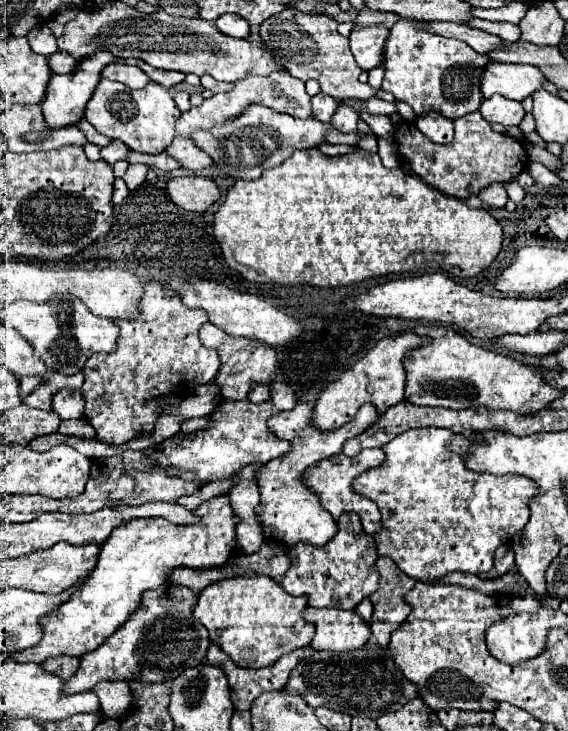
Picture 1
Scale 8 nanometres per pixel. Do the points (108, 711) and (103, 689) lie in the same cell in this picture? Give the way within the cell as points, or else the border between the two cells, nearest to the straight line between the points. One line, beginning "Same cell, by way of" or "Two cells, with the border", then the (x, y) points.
Same cell, by way of (107, 700)

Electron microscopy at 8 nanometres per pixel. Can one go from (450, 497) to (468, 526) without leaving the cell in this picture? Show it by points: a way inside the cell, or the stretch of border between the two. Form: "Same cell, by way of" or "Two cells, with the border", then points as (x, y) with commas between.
Same cell, by way of (452, 514), (465, 518)

